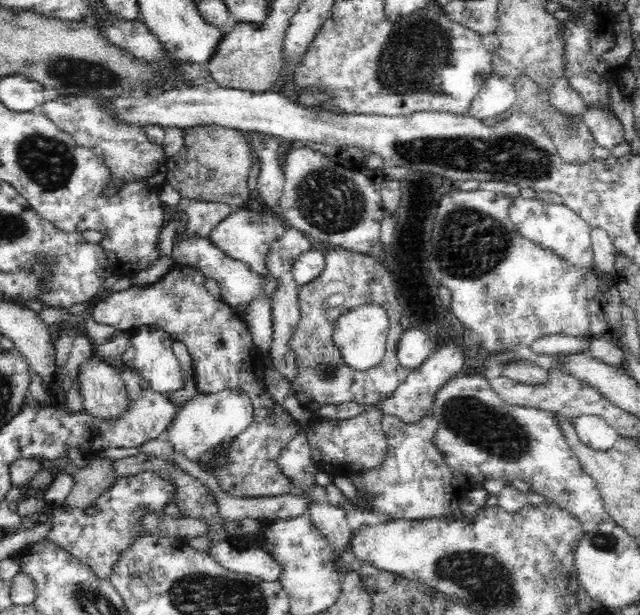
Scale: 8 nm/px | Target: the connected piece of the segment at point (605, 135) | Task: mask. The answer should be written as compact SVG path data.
M585 105L582 116L600 147L612 150L622 143L624 134L622 123L612 111Z

